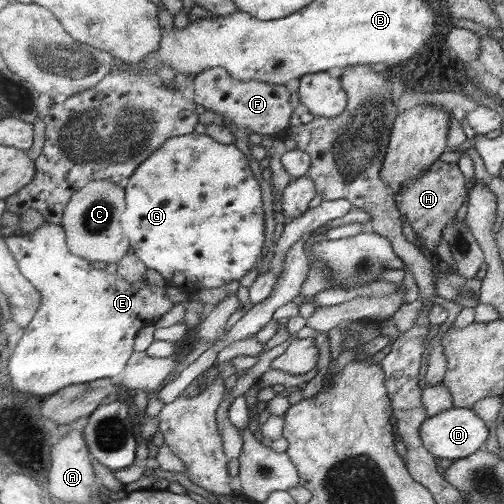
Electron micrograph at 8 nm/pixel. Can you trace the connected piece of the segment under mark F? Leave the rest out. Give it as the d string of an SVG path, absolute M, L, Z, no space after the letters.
M221 67L211 68L198 74L194 80L194 101L200 109L209 109L225 117L225 124L234 125L239 131L261 134L264 137L272 136L291 128L291 114L294 108L291 106L291 90L281 85L271 85L265 82L251 80L242 82L230 76L230 73Z

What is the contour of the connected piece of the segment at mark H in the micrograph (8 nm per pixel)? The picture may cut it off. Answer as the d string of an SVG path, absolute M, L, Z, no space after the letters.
M441 160L435 163L435 166L431 169L427 169L427 173L423 177L415 177L406 183L406 186L402 187L396 194L396 202L398 203L401 214L407 218L410 226L415 230L418 238L420 238L421 244L425 248L436 252L439 242L444 239L444 230L453 222L453 218L456 218L457 212L461 210L461 206L465 204L465 198L469 198L469 191L467 195L467 186L465 186L465 176L463 172L459 170L457 163L447 163Z

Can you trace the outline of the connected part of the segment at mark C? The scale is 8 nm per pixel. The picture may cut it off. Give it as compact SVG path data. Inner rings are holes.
M93 181L83 189L75 192L70 205L63 215L63 226L66 230L67 242L73 254L86 258L91 262L114 262L119 264L127 253L131 252L130 238L124 233L121 214L125 212L126 189L114 182Z

